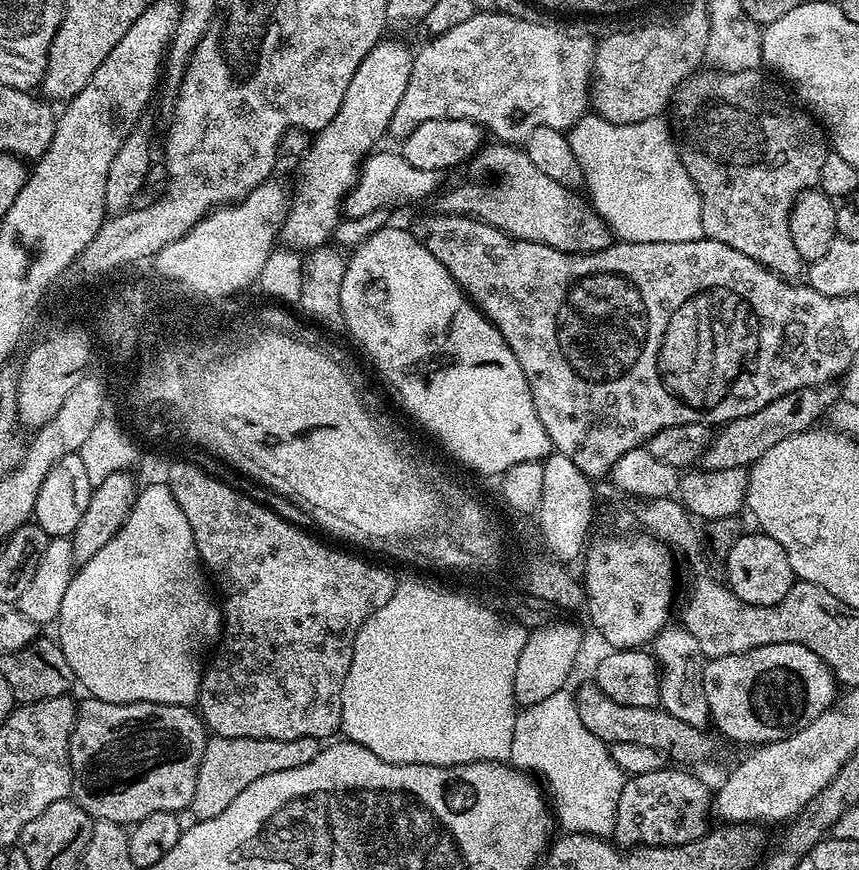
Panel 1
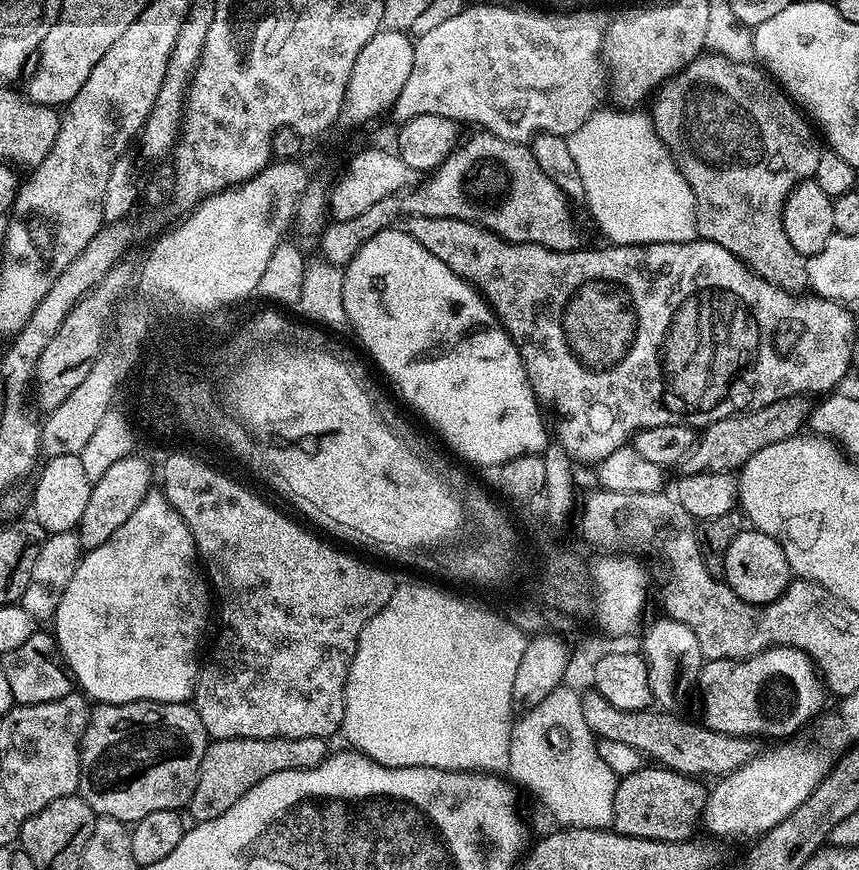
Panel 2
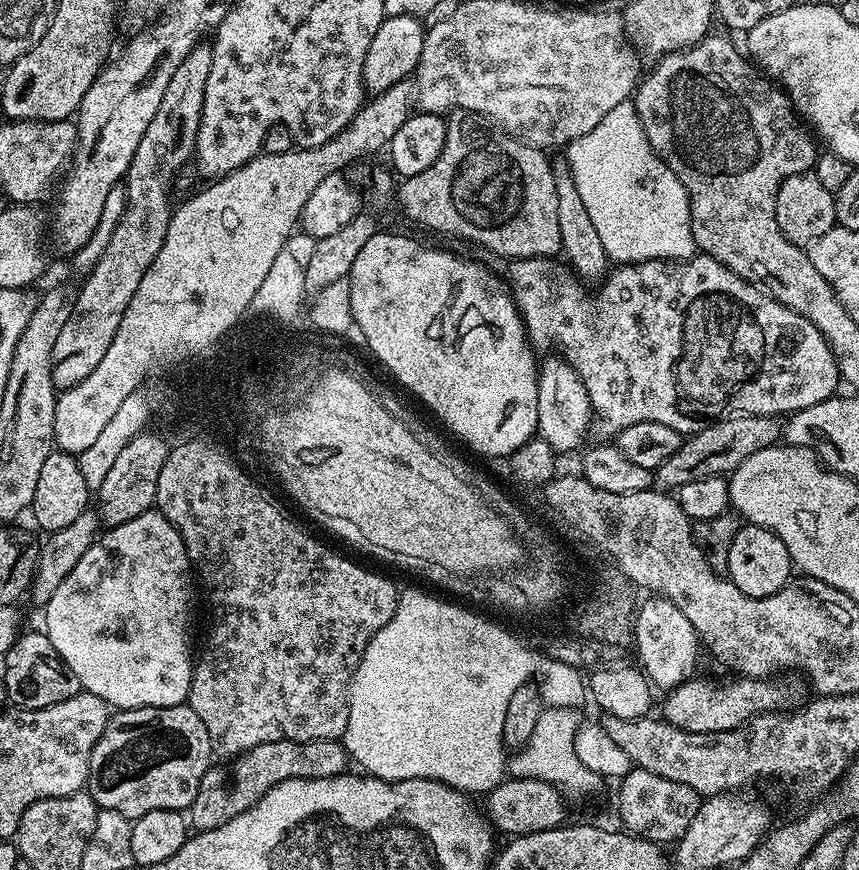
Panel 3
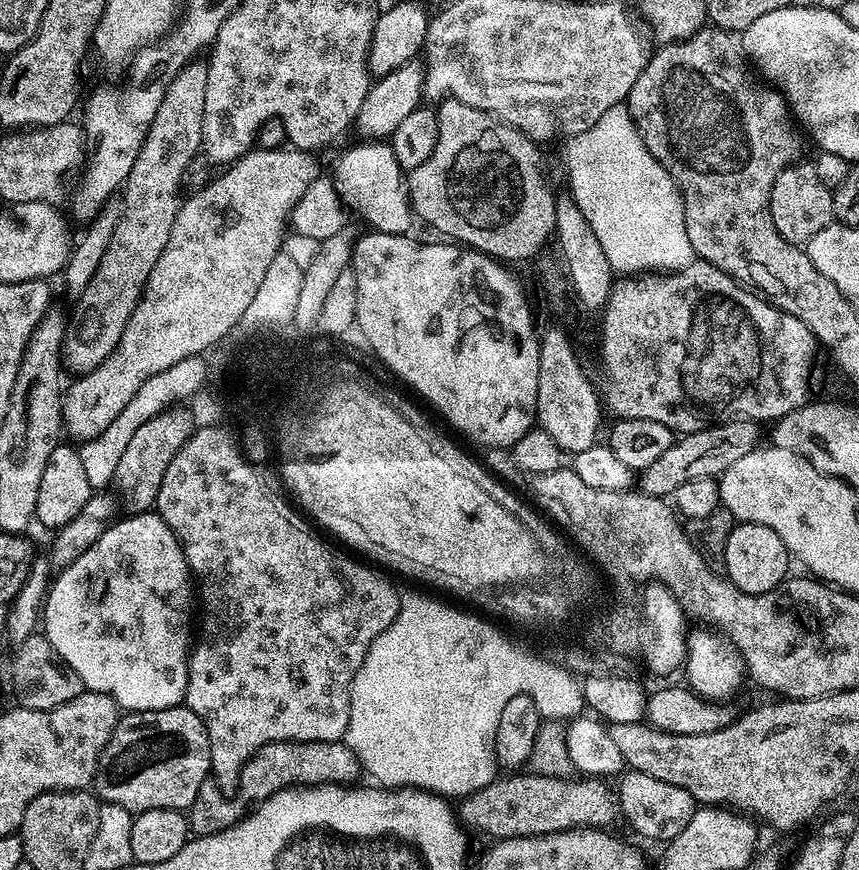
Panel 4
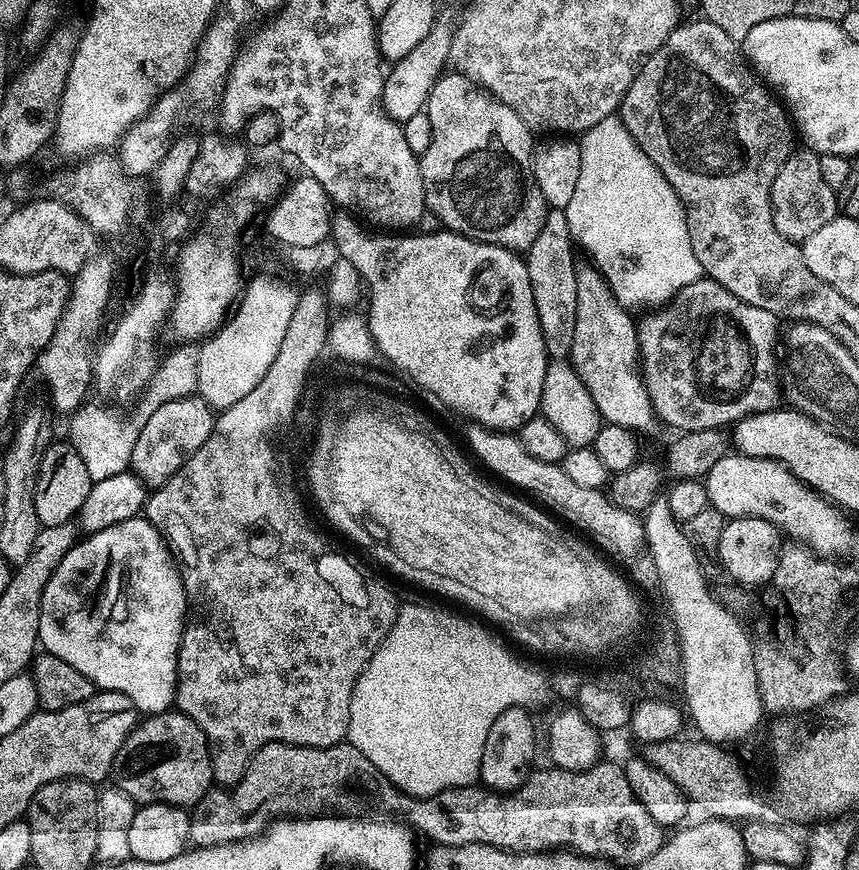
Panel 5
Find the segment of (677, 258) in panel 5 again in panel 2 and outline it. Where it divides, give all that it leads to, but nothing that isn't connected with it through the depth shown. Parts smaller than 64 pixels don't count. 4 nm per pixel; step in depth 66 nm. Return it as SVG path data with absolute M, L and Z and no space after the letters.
M597 110L593 116L578 130L574 130L566 138L570 146L570 155L574 158L574 166L578 166L578 175L582 178L582 190L586 190L584 204L588 212L592 215L592 220L604 231L605 241L612 244L685 244L697 239L696 234L696 207L694 206L694 190L682 178L682 174L677 170L676 164L672 161L672 155L656 137L656 131L652 126L651 115L644 110L616 110L620 112L604 112Z

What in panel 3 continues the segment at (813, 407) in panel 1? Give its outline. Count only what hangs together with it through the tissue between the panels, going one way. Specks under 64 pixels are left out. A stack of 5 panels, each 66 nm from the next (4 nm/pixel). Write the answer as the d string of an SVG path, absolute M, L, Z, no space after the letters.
M729 416L726 420L705 423L701 428L704 429L701 432L693 431L677 452L670 454L666 462L654 469L654 484L659 491L672 494L680 485L691 480L730 474L742 466L750 454L773 447L782 436L782 420L779 416Z

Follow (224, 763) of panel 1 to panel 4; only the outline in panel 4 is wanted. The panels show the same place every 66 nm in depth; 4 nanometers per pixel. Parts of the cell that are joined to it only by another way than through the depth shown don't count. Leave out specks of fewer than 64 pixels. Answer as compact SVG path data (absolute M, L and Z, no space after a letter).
M287 740L277 744L267 744L258 749L246 762L242 770L240 789L236 791L235 796L231 798L223 796L218 786L211 782L206 782L202 790L198 790L198 798L194 798L192 807L186 812L188 826L196 836L218 834L244 819L253 806L261 804L284 789L324 784L352 786L357 783L355 780L359 776L362 776L360 759L348 749L347 744L339 740L334 742Z

